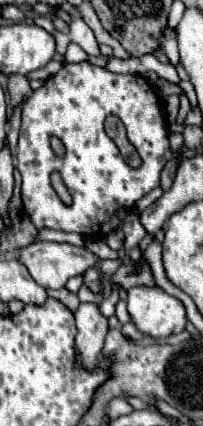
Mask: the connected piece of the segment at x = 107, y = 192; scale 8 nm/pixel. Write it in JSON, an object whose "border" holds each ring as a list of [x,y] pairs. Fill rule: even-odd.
{"border":[[[89,61],[81,63],[65,63],[59,73],[51,75],[37,91],[33,91],[27,101],[23,103],[23,119],[21,119],[21,133],[19,133],[19,149],[17,149],[17,169],[21,173],[21,203],[23,211],[29,215],[31,223],[37,229],[49,227],[59,231],[75,231],[83,237],[101,239],[107,233],[115,231],[123,225],[125,217],[133,209],[133,205],[159,187],[159,173],[165,167],[165,163],[173,157],[169,147],[169,129],[167,121],[161,109],[161,99],[153,91],[147,79],[139,75],[119,75],[111,73],[103,67],[95,67]],[[107,115],[117,115],[125,123],[127,137],[135,145],[137,153],[141,155],[141,167],[133,169],[129,167],[117,145],[111,141],[111,137],[103,129],[103,121]],[[51,137],[59,137],[65,145],[65,157],[57,157],[51,149]],[[53,171],[59,171],[63,177],[63,183],[71,195],[71,205],[65,205],[55,189],[51,187],[49,175]]]}

